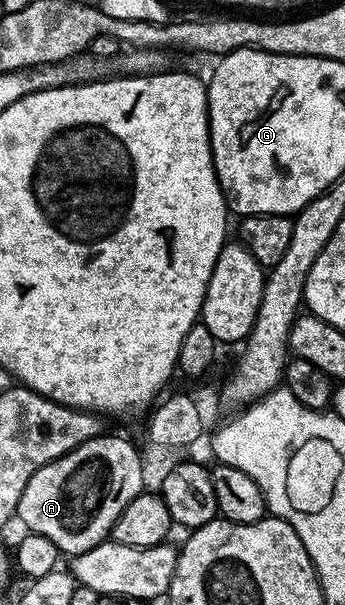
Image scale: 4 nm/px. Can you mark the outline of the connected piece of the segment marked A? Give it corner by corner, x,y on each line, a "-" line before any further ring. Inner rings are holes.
104,432
93,440
85,440
65,456
33,472
29,484
25,484
25,492
21,492
17,518
27,525
26,529
30,533
49,536
59,551
74,556
89,552
89,548
108,541
113,524
117,524
121,512
125,512
127,505
141,493
144,493
144,489
140,447
135,447
127,438

